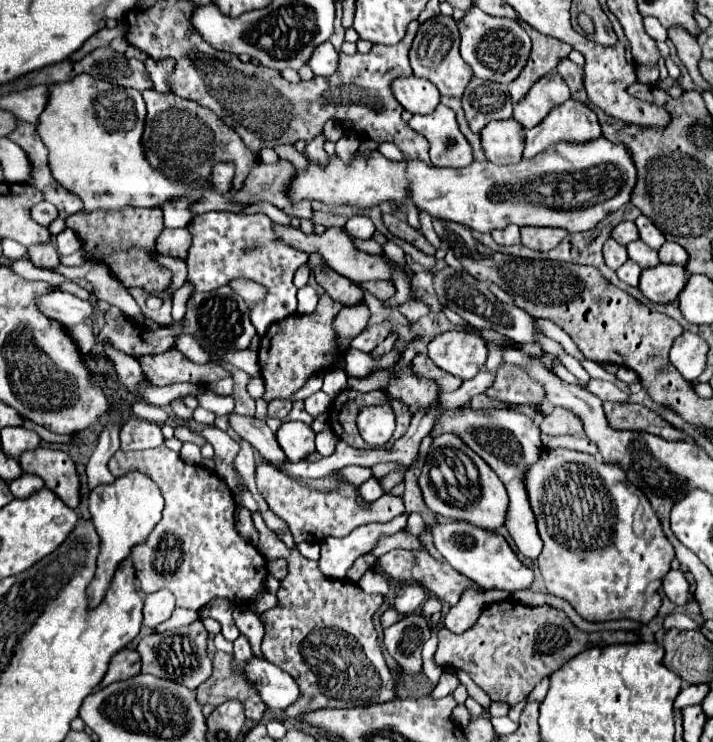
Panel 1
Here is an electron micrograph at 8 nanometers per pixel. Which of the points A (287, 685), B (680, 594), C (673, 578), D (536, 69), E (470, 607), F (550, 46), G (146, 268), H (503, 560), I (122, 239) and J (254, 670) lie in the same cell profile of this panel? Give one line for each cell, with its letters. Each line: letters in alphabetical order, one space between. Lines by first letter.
A J
B C
D F
E
G I
H

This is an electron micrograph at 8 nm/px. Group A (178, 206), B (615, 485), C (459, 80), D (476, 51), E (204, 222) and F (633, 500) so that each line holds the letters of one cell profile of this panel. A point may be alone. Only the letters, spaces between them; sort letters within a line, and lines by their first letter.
A
B F
C
D
E

